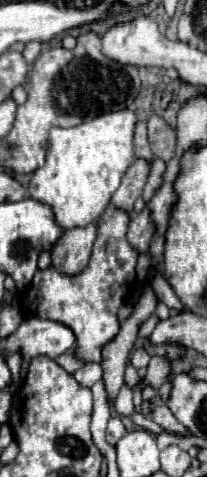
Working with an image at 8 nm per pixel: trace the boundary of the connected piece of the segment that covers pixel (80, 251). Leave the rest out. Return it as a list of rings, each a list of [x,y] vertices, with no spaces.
[[[96,224],[64,230],[60,240],[52,248],[52,266],[60,268],[60,272],[64,274],[76,274],[84,270],[96,242],[96,234]]]

